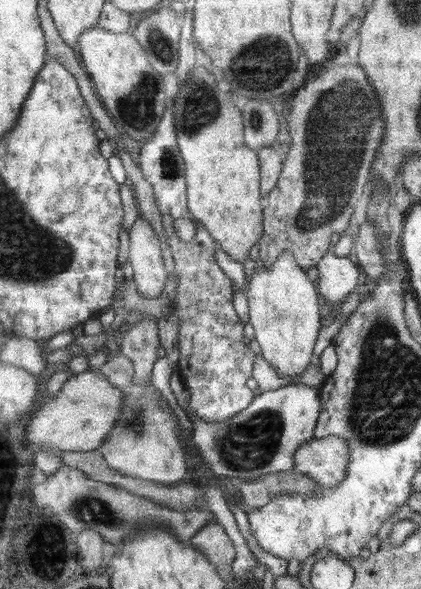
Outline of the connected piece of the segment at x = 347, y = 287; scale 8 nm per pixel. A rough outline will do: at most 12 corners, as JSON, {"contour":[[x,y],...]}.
{"contour":[[331,250],[316,267],[324,311],[342,307],[358,264]]}

